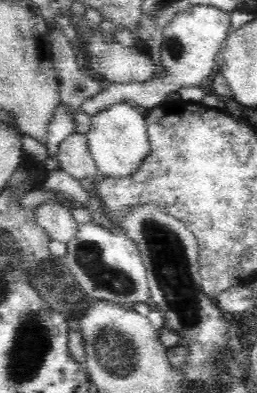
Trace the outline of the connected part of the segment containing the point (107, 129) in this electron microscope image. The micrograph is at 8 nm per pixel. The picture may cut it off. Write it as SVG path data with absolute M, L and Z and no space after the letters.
M121 102L114 103L91 118L87 143L96 163L99 181L131 177L143 165L145 158L151 153L145 115L136 111L131 103Z

